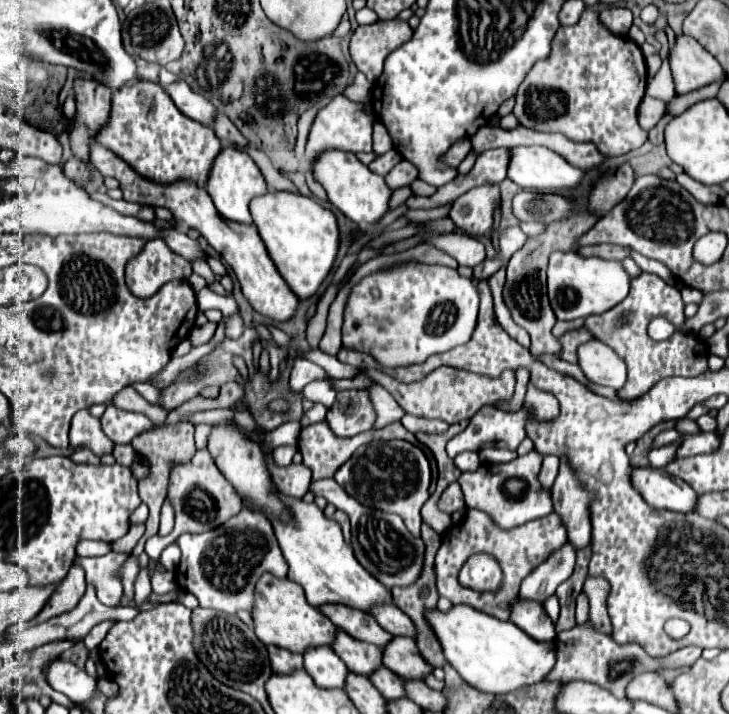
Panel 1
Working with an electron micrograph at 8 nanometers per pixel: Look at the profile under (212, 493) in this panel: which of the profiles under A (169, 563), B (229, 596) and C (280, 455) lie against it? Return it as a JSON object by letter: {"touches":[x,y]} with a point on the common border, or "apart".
{"A":{"touches":[161,554]},"B":{"touches":[210,529]},"C":"apart"}

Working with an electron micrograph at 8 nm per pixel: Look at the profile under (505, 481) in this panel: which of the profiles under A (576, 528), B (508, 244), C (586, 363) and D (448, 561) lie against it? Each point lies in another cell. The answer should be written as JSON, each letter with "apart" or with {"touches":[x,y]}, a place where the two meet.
{"A":{"touches":[550,502]},"B":"apart","C":"apart","D":{"touches":[512,527]}}

